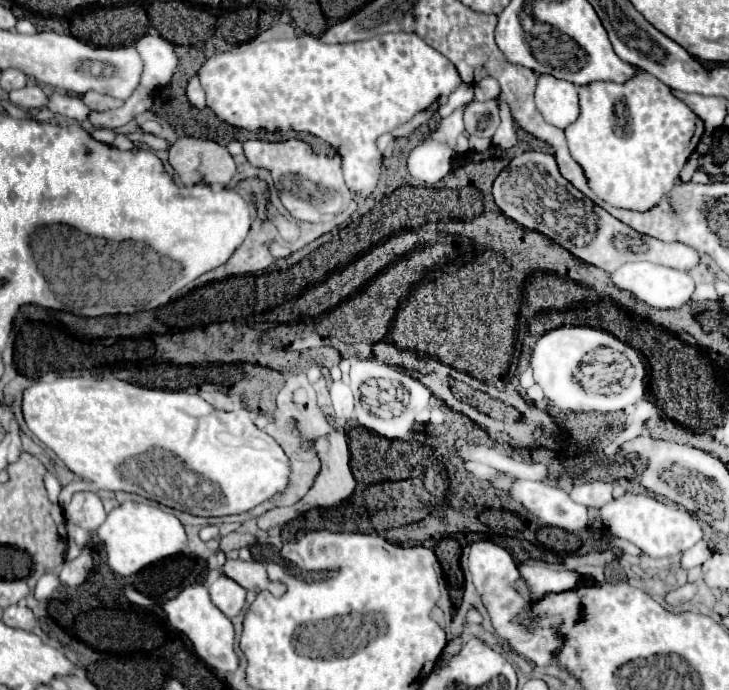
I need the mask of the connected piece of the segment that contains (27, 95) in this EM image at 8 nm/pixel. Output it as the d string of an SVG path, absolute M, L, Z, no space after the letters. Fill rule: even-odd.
M27 85L23 89L15 89L9 93L9 101L23 109L43 109L47 107L47 93L39 85Z

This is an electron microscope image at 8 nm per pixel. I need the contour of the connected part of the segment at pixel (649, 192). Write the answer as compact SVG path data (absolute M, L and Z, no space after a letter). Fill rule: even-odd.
M639 71L639 75L635 79L629 79L627 83L621 83L621 85L619 83L603 83L603 81L583 85L579 89L579 105L581 105L579 119L565 129L569 151L571 151L571 157L581 165L581 169L583 169L587 181L589 181L589 187L595 191L595 195L599 195L603 201L607 201L613 207L633 209L633 211L639 211L639 213L643 213L645 209L653 209L653 205L657 205L657 201L661 201L661 197L665 197L665 193L669 193L669 189L673 189L673 185L679 181L679 173L685 167L685 161L693 155L697 143L703 137L703 121L681 99L673 97L667 85L663 85L661 81L657 81L657 77L653 77L645 71Z

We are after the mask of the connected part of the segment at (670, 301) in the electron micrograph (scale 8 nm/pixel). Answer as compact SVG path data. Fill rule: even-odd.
M647 261L621 265L613 273L613 283L619 289L631 291L637 299L641 299L647 305L657 307L657 309L677 309L677 307L683 307L691 299L691 293L695 289L695 285L693 285L693 281L691 281L691 277L687 273L671 269L671 267L657 265L657 263L647 263Z

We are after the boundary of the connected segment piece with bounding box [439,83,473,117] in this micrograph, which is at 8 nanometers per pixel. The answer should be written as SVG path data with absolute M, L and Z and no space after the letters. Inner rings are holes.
M461 83L461 85L449 95L447 103L439 107L439 115L441 115L441 117L447 117L447 115L453 113L455 109L461 109L461 107L465 107L465 105L471 103L471 101L473 101L473 85Z

